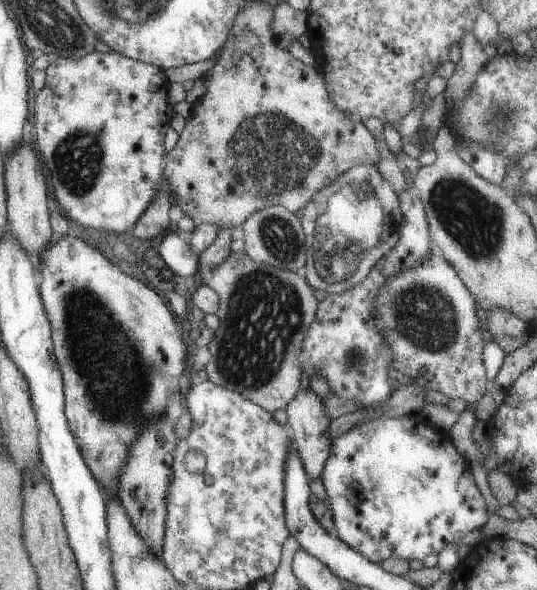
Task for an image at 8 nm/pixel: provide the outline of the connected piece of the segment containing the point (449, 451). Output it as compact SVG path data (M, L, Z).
M384 413L382 417L363 421L359 426L337 437L330 446L330 457L324 466L321 479L324 488L326 488L328 503L333 511L335 537L348 544L348 547L370 562L378 565L382 563L382 560L388 558L400 558L400 560L412 562L414 560L423 561L428 555L439 555L448 544L460 540L462 536L472 532L472 530L482 529L489 519L486 502L484 502L484 498L476 485L467 459L458 452L448 434L440 433L436 427L432 427L426 419L419 415L405 416L404 414L402 417L390 417Z

